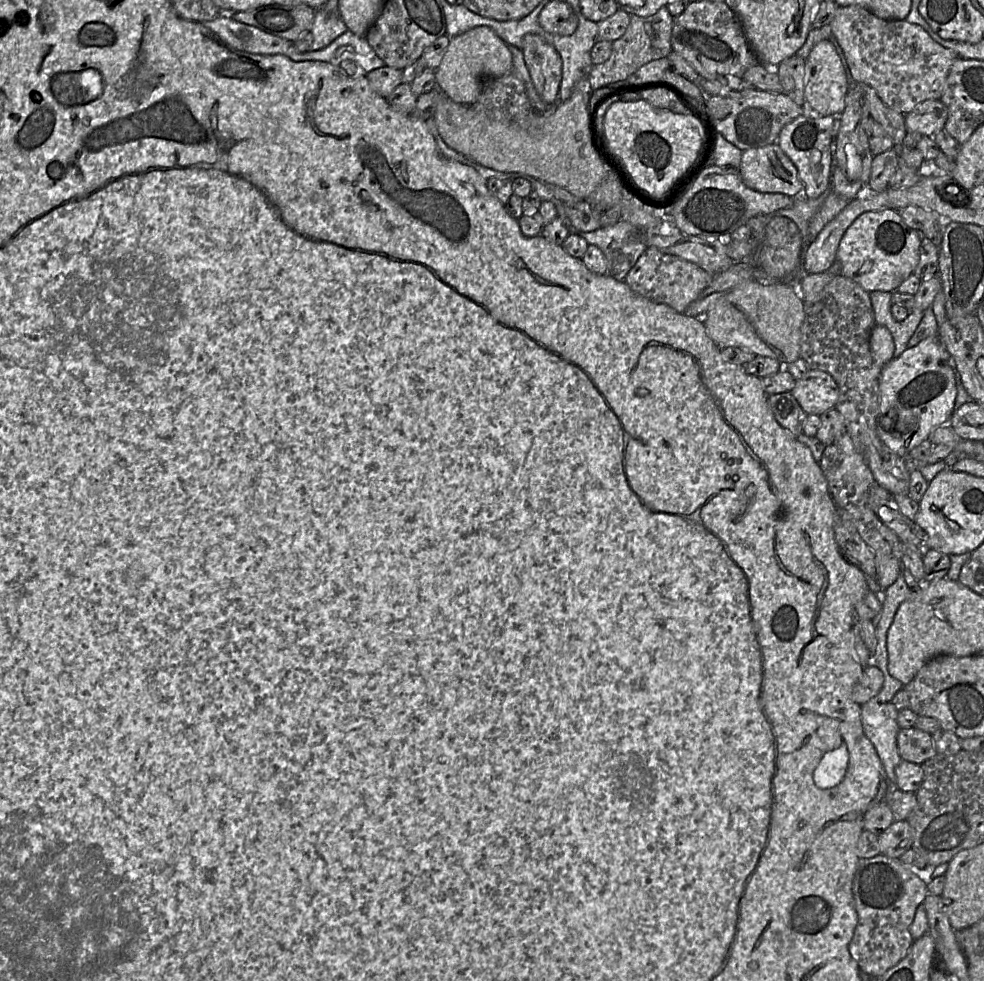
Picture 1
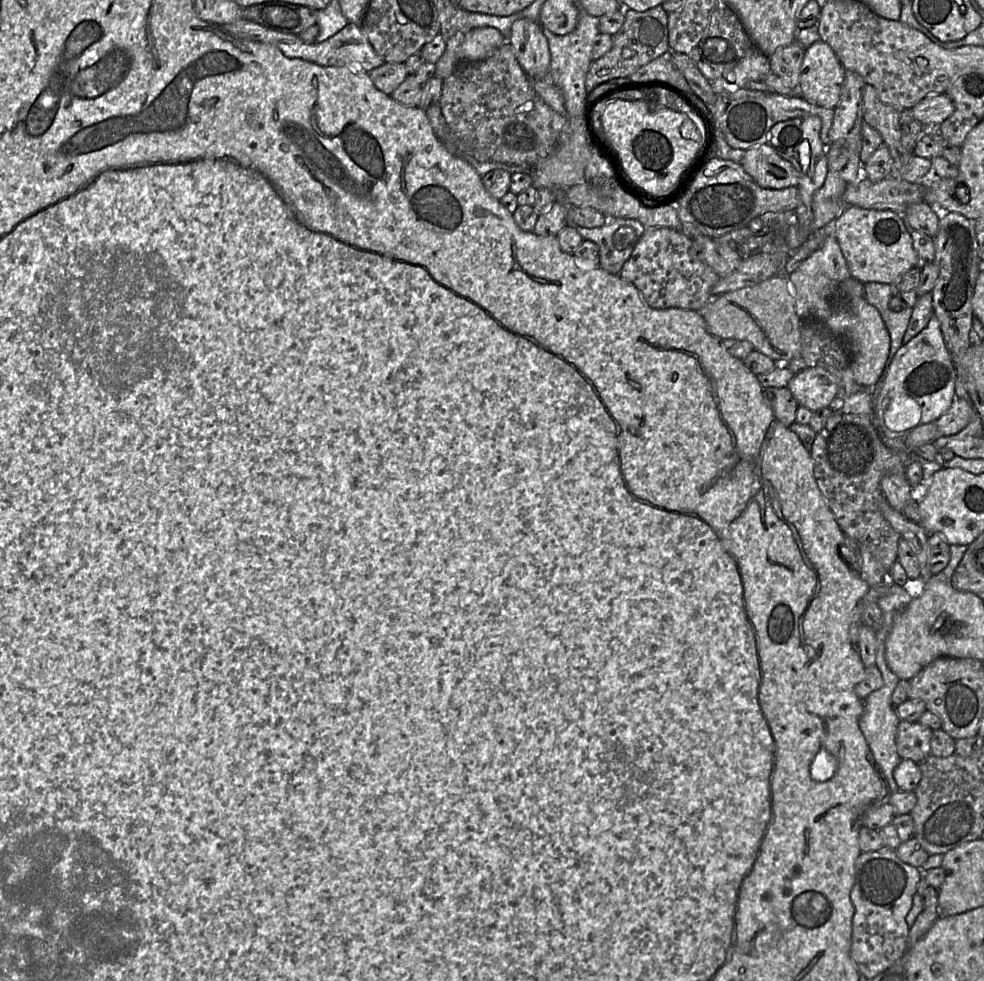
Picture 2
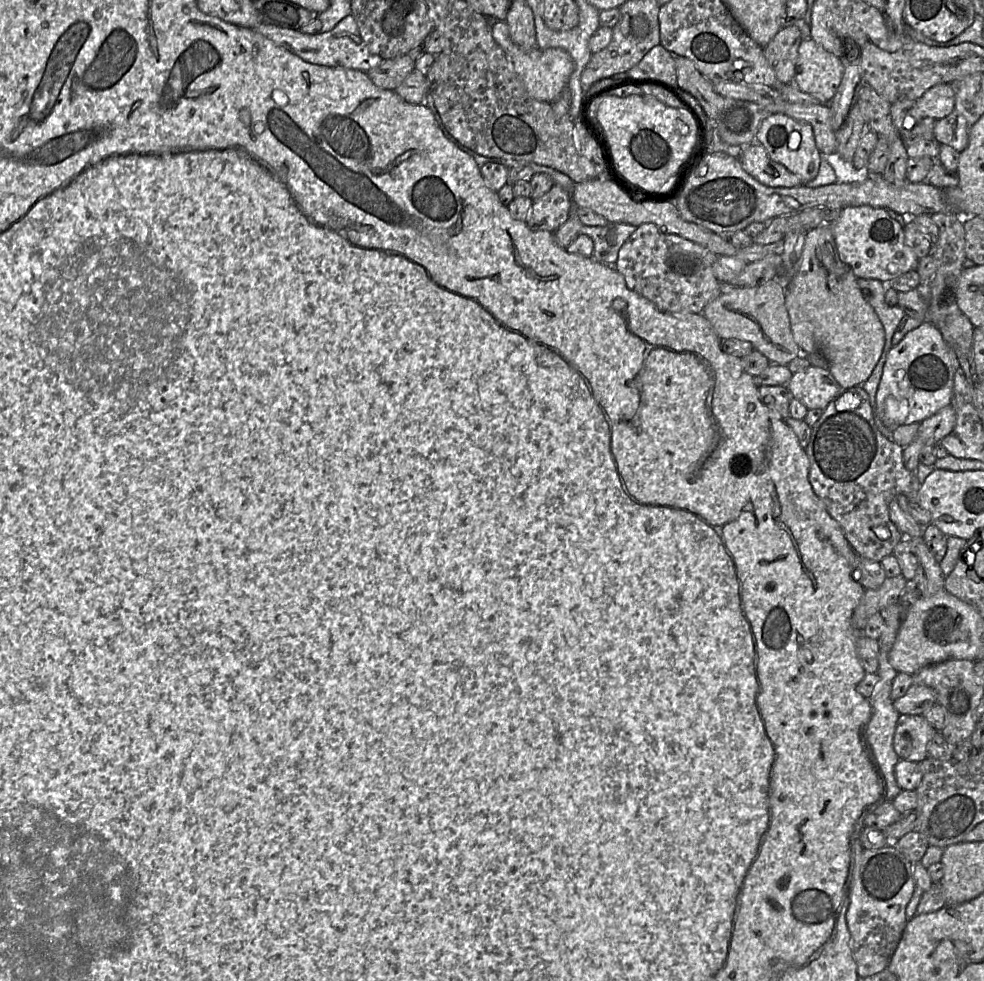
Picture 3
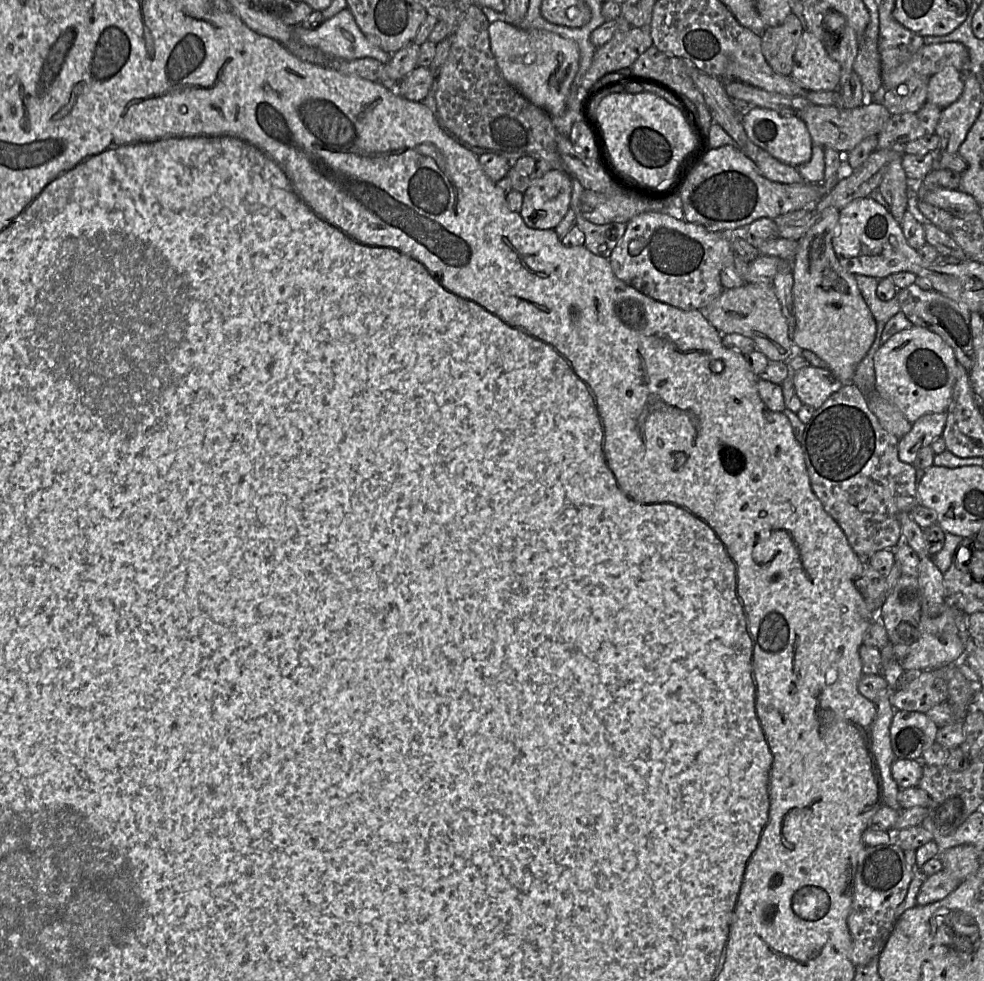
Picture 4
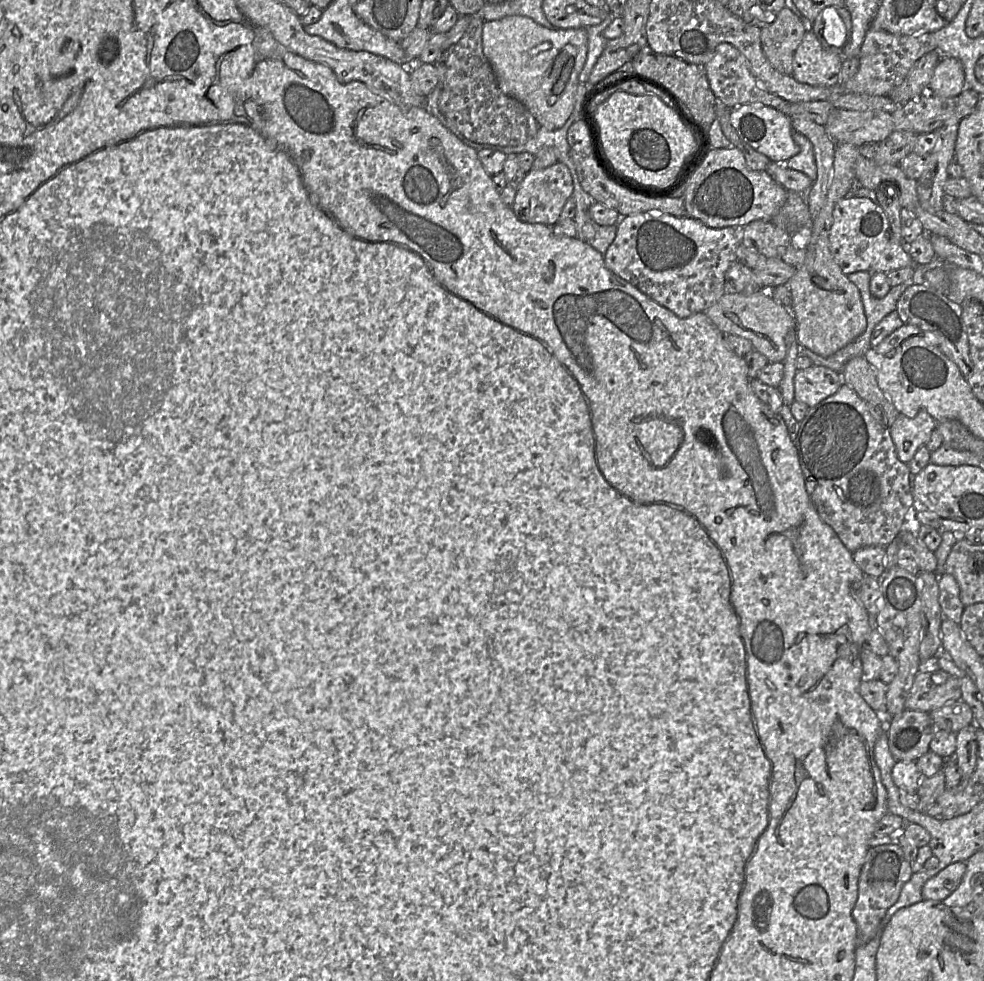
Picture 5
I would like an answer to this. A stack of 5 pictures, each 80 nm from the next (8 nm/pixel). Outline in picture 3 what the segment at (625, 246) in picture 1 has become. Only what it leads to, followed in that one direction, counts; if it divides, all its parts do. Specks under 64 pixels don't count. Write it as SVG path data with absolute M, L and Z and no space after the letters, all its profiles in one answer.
M575 206L571 208L569 217L579 234L587 235L592 239L594 245L592 258L610 267L615 267L619 249L635 231L636 227L615 222L609 222L605 226L587 226L581 223L575 209Z

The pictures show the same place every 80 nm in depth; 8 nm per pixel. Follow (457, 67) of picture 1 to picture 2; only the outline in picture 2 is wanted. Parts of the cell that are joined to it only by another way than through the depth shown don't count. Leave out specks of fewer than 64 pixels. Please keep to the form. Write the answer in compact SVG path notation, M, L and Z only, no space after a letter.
M477 27L466 35L457 32L447 40L445 51L435 64L435 76L444 80L461 64L490 57L504 42L508 41L494 27Z

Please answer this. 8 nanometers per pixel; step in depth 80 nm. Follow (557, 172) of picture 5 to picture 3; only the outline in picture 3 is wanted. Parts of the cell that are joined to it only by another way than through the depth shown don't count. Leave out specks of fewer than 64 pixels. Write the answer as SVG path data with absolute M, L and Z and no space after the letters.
M554 184L543 196L532 200L525 222L534 231L554 232L569 218L571 208L574 204L568 192Z

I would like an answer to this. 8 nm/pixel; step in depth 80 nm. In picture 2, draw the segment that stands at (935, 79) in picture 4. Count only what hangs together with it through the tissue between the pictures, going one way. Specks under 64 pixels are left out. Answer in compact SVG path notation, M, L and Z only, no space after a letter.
M946 93L932 94L919 101L912 108L913 118L923 126L939 126L954 111L954 105Z

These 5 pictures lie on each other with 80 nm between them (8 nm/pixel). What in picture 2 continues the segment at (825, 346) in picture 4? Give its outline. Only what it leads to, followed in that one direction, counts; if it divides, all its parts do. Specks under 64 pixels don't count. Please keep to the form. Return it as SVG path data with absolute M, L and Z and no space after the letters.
M828 236L822 246L804 260L789 279L794 292L797 315L804 322L819 323L832 334L841 336L850 352L854 381L861 387L872 388L883 374L890 350L890 334L878 310L864 297L853 299L847 307L831 306L831 297L837 286L850 277L837 239L835 236Z

